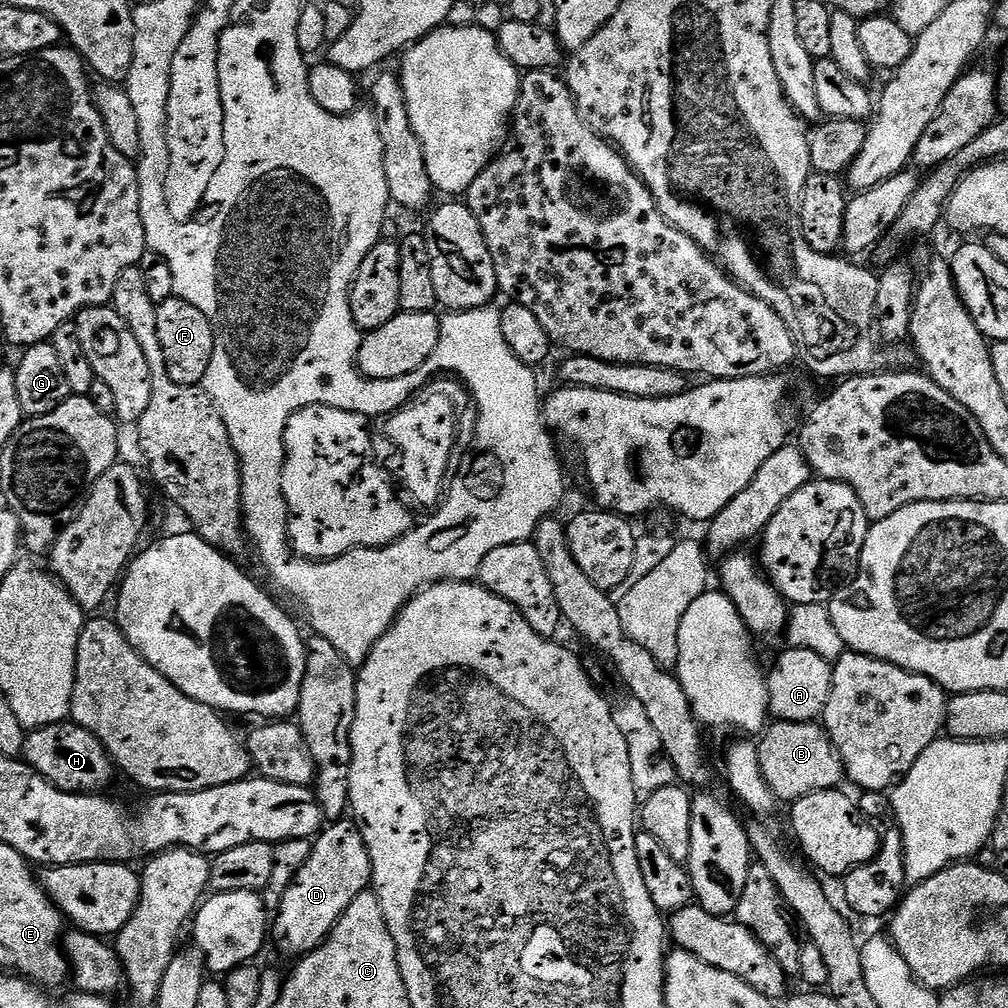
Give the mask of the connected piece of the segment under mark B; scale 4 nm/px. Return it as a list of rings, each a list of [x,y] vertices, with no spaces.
[[[776,720],[765,727],[758,747],[762,774],[777,801],[795,802],[815,792],[839,789],[845,779],[844,764],[819,723]]]

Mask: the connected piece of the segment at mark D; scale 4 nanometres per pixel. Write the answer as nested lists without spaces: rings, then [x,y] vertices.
[[[348,818],[329,823],[315,837],[310,858],[306,858],[306,866],[298,870],[294,882],[290,882],[282,898],[280,907],[275,909],[274,923],[270,928],[274,944],[276,940],[277,946],[288,956],[296,956],[295,958],[307,956],[332,935],[332,927],[340,920],[340,915],[348,909],[350,902],[354,902],[354,898],[358,898],[358,894],[369,891],[371,883],[372,863],[361,825]]]

